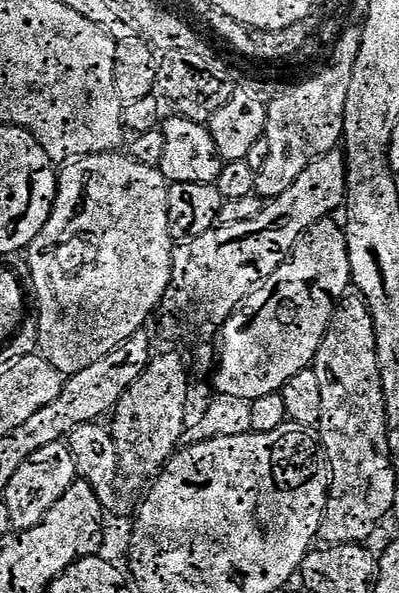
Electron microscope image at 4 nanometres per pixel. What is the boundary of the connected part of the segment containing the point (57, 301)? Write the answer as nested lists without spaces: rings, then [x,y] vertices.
[[[110,151],[90,154],[70,159],[58,171],[57,185],[55,187],[55,203],[51,209],[49,220],[45,228],[35,237],[25,251],[27,257],[27,270],[33,276],[32,288],[35,289],[35,306],[39,309],[38,323],[38,353],[57,372],[70,376],[81,372],[81,368],[89,368],[89,364],[97,364],[109,352],[126,347],[135,335],[144,329],[147,317],[158,311],[159,303],[163,301],[165,292],[171,283],[171,256],[173,253],[173,239],[169,228],[169,212],[167,211],[167,187],[169,183],[156,166],[143,165],[121,152]]]

